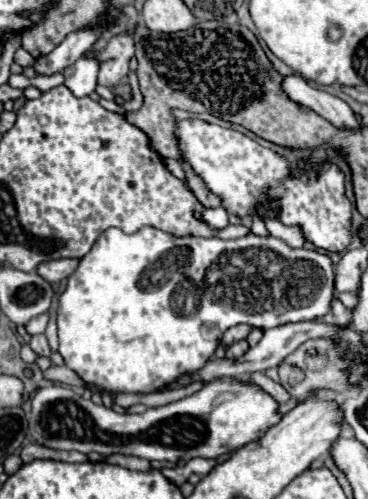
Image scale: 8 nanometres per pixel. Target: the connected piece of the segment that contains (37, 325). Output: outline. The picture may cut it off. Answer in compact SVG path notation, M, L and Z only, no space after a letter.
M40 314L26 324L26 330L28 330L28 334L40 334L46 330L46 324L48 324L48 314Z

